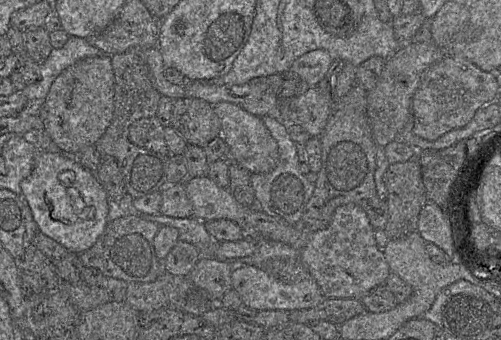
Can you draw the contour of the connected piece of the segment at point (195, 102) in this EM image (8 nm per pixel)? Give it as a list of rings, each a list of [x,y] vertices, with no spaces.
[[[192,97],[176,99],[171,126],[188,145],[205,148],[213,139],[221,137],[221,123],[210,103]]]

